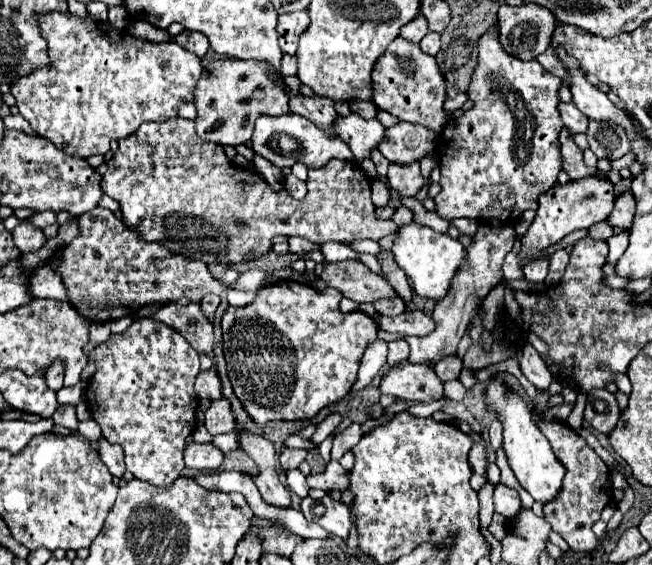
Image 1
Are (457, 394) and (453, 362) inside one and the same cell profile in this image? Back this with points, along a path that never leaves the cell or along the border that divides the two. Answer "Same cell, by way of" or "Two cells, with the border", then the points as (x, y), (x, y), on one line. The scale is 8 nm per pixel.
Two cells, with the border (444, 385), (447, 382), (459, 379)

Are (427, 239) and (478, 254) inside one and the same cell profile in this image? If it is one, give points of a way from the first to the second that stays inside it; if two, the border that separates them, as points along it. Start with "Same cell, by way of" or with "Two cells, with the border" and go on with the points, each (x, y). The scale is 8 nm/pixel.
Two cells, with the border (436, 303), (447, 296), (451, 289), (452, 279), (457, 275), (460, 267), (467, 264), (468, 254), (466, 248)

